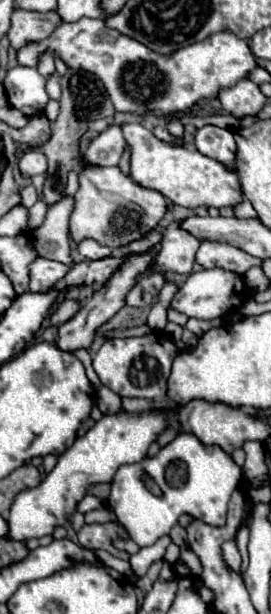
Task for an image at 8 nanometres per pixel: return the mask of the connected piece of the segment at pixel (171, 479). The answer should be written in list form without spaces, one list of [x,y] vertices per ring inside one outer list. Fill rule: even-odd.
[[[180,433],[172,443],[168,443],[156,457],[146,457],[140,463],[134,465],[122,465],[112,481],[112,493],[108,497],[108,505],[114,511],[116,519],[126,527],[126,531],[130,533],[130,539],[138,545],[138,547],[148,547],[154,545],[156,539],[168,535],[168,531],[172,529],[172,525],[176,523],[176,519],[182,513],[192,513],[192,517],[202,519],[208,525],[214,527],[222,527],[226,523],[226,509],[228,509],[228,499],[230,495],[240,487],[242,481],[242,469],[232,461],[230,455],[226,455],[220,447],[212,445],[206,447],[202,445],[194,435],[190,433]],[[142,475],[150,475],[158,487],[162,489],[162,495],[156,497],[152,495],[142,481]]]

